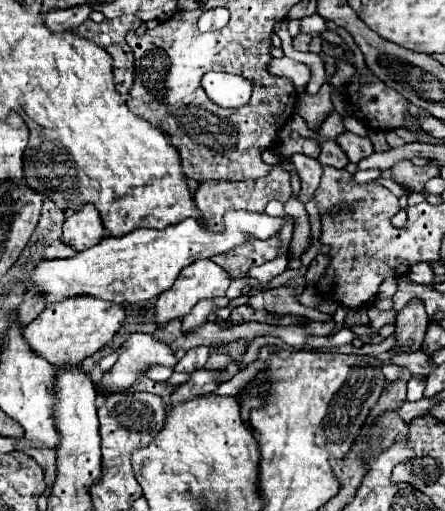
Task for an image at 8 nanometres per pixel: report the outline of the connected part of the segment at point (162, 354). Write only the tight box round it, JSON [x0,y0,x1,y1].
[104,333,176,393]

